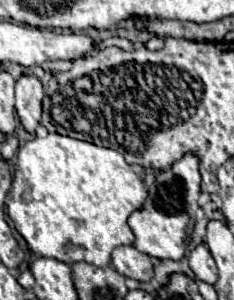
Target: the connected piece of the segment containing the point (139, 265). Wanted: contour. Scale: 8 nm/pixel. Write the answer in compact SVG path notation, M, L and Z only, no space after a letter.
M133 245L117 247L111 253L111 265L125 277L131 277L135 281L149 281L153 277L153 265L151 259L137 251Z

